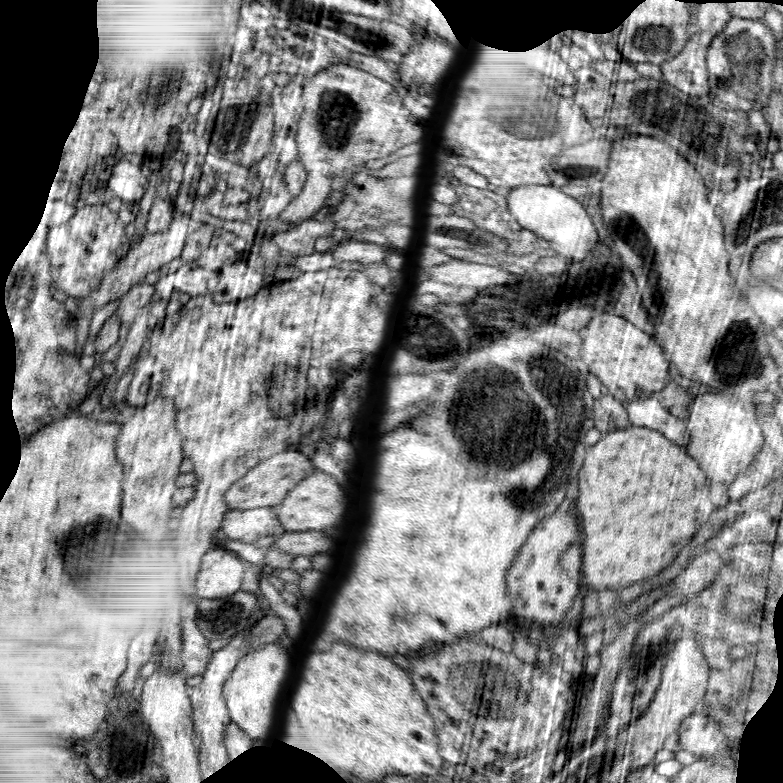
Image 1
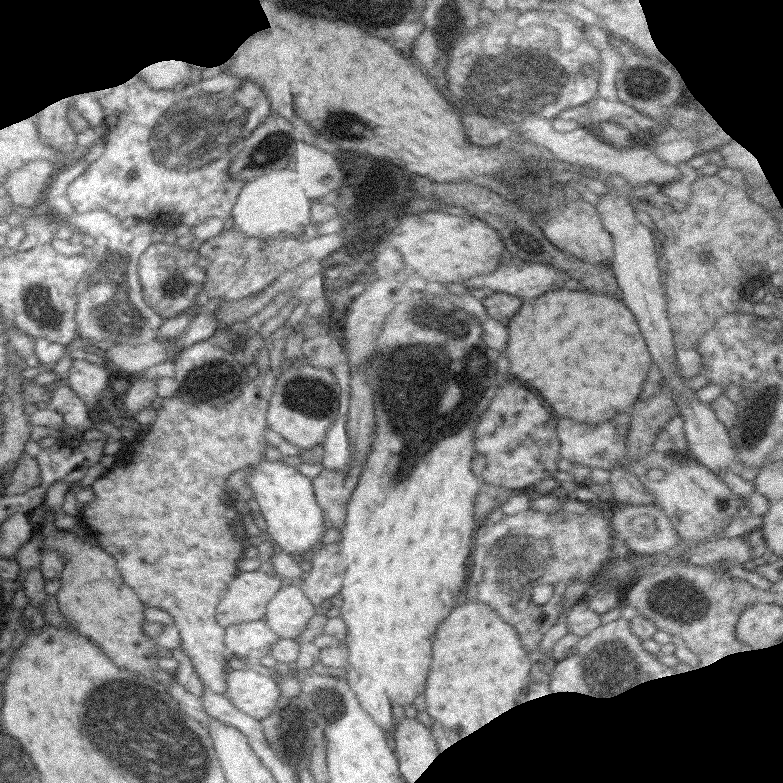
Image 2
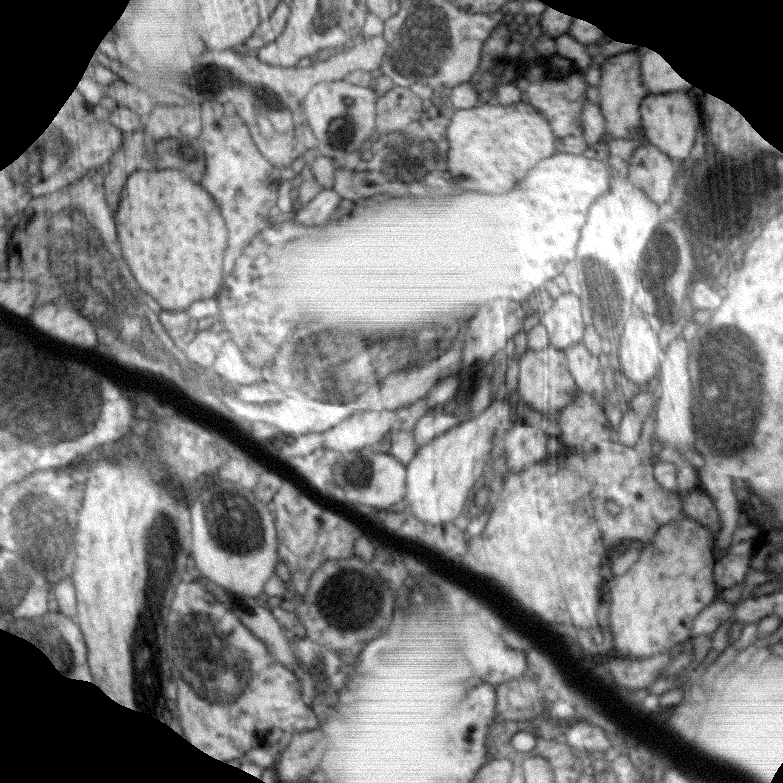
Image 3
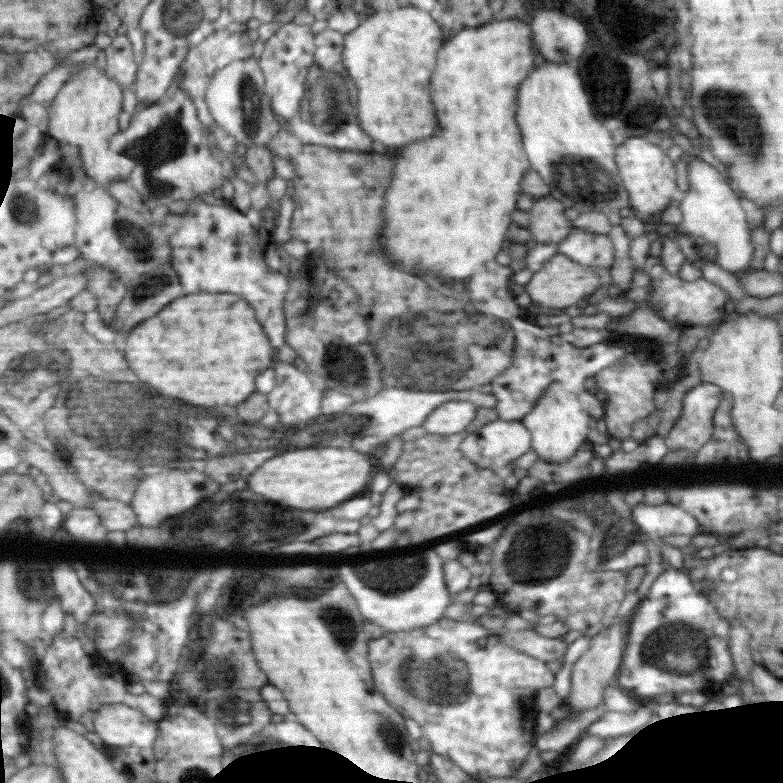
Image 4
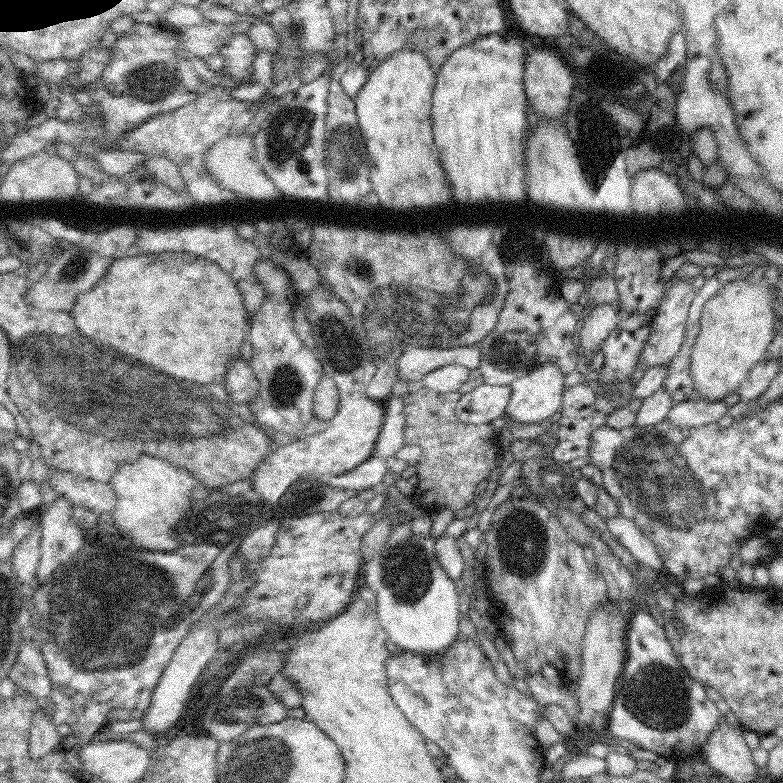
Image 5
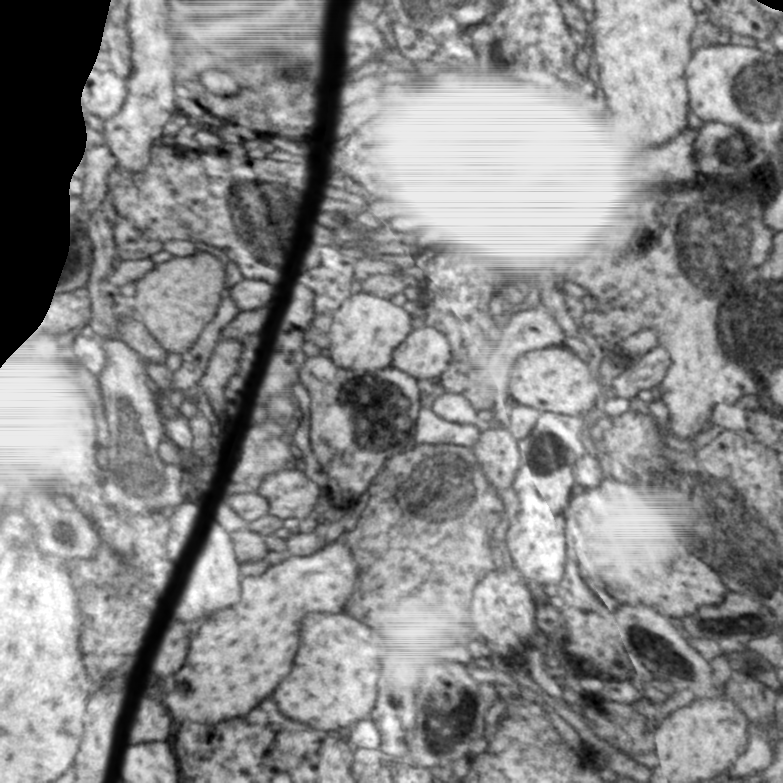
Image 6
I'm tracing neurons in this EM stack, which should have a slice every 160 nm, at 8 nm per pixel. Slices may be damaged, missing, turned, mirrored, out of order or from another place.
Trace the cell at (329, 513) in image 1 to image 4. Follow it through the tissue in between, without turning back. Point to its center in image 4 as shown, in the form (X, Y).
(551, 225)

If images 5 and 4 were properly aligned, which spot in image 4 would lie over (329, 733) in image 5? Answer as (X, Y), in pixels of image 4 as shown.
(316, 732)

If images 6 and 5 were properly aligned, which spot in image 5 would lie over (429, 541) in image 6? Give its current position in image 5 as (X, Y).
(393, 264)

